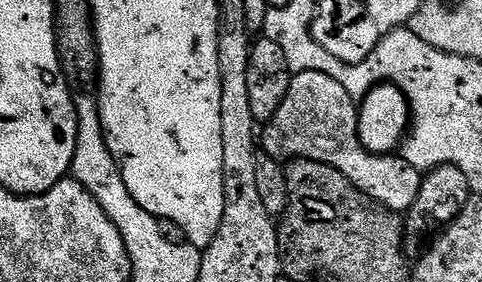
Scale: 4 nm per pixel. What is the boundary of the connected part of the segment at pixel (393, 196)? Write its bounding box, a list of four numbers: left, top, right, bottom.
[261,71,424,215]

